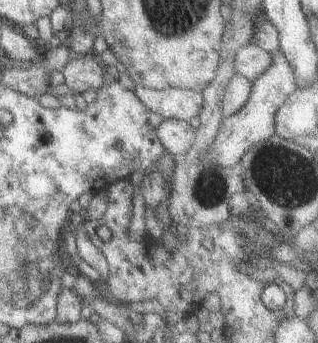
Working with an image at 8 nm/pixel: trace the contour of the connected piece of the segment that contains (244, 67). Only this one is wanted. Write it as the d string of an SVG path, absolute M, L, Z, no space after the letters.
M253 42L241 46L234 56L234 73L253 82L270 67L271 55Z

